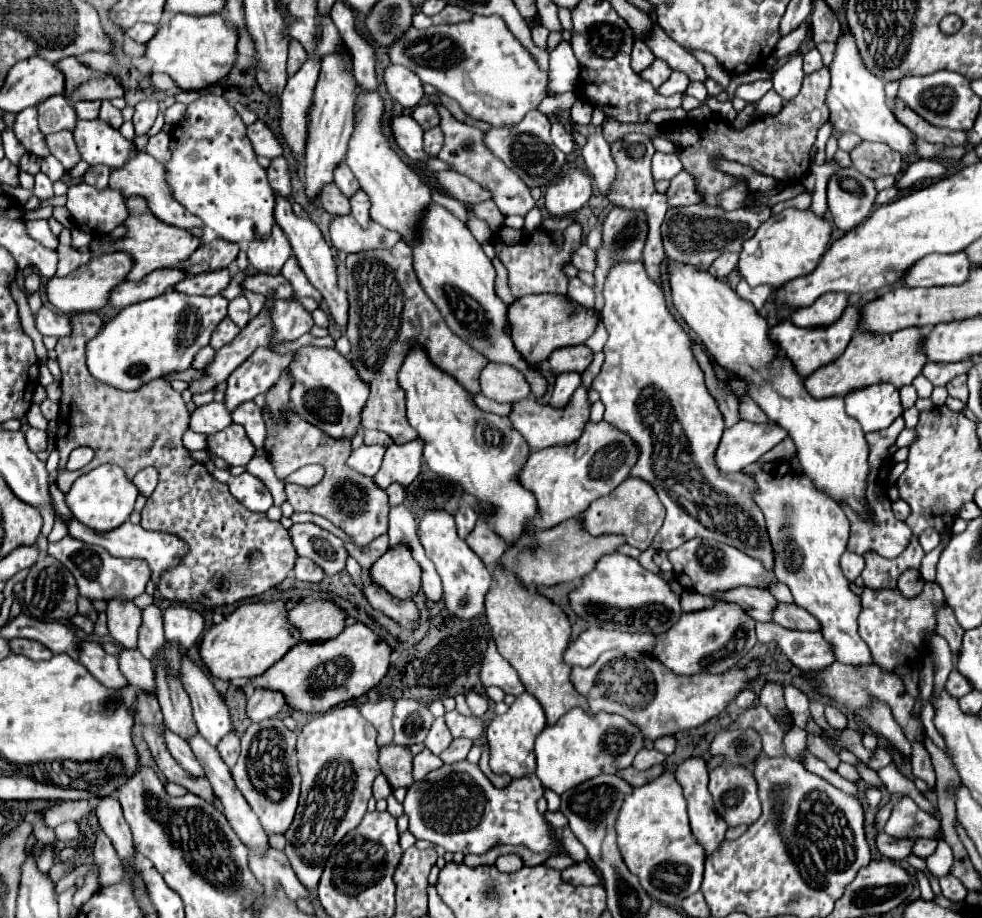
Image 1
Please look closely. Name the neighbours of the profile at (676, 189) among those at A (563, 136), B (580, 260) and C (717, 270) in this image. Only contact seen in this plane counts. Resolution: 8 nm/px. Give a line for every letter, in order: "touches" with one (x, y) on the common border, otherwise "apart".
A: apart
B: apart
C: apart

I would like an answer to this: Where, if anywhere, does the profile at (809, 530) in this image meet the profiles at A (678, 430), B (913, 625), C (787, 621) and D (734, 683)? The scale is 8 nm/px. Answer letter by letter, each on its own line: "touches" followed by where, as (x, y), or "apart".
A: touches (763, 516)
B: touches (859, 633)
C: touches (810, 614)
D: apart

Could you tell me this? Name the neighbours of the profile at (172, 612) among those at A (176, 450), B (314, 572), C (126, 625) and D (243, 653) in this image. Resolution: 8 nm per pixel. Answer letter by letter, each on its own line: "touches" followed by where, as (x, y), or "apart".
A: touches (180, 602)
B: apart
C: apart
D: touches (201, 635)

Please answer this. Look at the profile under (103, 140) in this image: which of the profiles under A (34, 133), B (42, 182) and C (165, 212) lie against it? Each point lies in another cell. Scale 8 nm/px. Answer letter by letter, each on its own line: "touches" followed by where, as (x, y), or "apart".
A: apart
B: apart
C: touches (127, 161)

